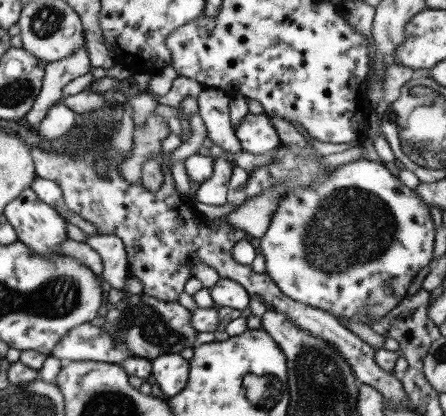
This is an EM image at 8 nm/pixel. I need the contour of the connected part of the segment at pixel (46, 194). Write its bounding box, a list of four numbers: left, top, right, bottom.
[30,177,99,235]

